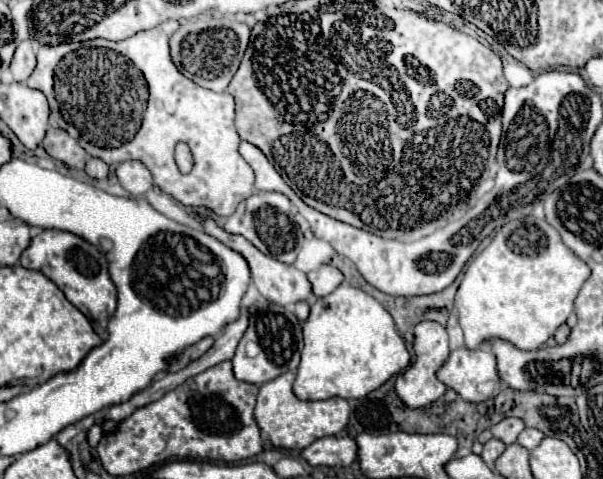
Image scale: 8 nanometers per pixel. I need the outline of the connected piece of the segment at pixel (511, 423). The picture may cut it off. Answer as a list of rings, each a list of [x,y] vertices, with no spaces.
[[[506,418],[506,420],[498,422],[496,426],[492,426],[494,438],[502,440],[504,444],[514,444],[516,438],[518,438],[518,434],[520,434],[522,430],[524,430],[524,424],[522,424],[522,420],[518,420],[518,418]]]

